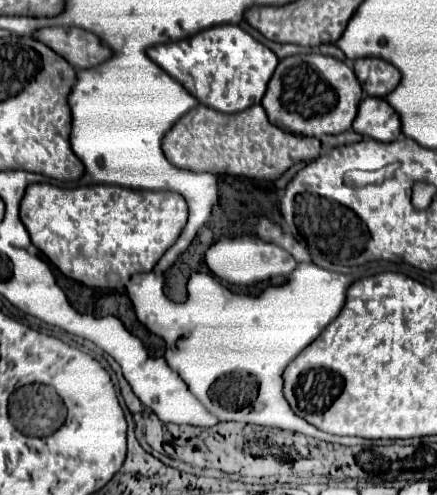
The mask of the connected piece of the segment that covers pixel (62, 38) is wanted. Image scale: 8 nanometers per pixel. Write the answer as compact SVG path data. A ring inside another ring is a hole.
M75 26L39 28L33 38L47 44L75 68L91 68L111 58L111 50L95 34Z

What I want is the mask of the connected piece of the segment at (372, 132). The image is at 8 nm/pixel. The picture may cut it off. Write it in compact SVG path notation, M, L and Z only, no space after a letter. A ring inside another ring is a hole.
M367 96L359 104L353 130L379 142L393 142L401 136L401 120L385 98Z

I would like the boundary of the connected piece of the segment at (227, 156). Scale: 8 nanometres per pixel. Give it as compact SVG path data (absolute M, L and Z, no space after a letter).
M205 104L189 110L175 126L163 136L165 156L177 168L193 172L213 172L229 176L277 180L285 170L297 162L309 162L319 156L321 142L309 136L297 136L273 126L261 104L247 108L239 114L221 114Z

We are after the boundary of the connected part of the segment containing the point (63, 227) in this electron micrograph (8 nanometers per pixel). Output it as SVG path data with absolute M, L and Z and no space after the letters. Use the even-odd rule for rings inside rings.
M29 184L21 200L21 220L31 234L31 242L69 278L85 286L121 288L137 272L151 272L167 248L179 238L187 224L187 202L177 192L131 190L121 186L79 186L59 188L53 184Z

